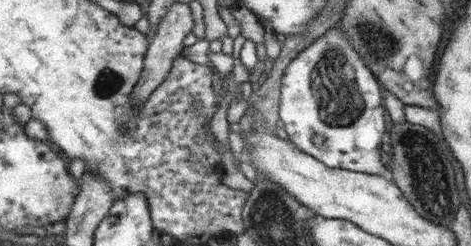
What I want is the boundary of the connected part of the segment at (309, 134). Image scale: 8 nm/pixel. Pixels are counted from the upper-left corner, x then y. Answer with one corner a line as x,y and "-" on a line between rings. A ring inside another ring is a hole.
334,25
287,66
280,85
279,115
290,141
327,167
384,176
389,169
381,162
381,139
387,127
383,102
376,77
-
313,135
325,136
325,149
313,145

